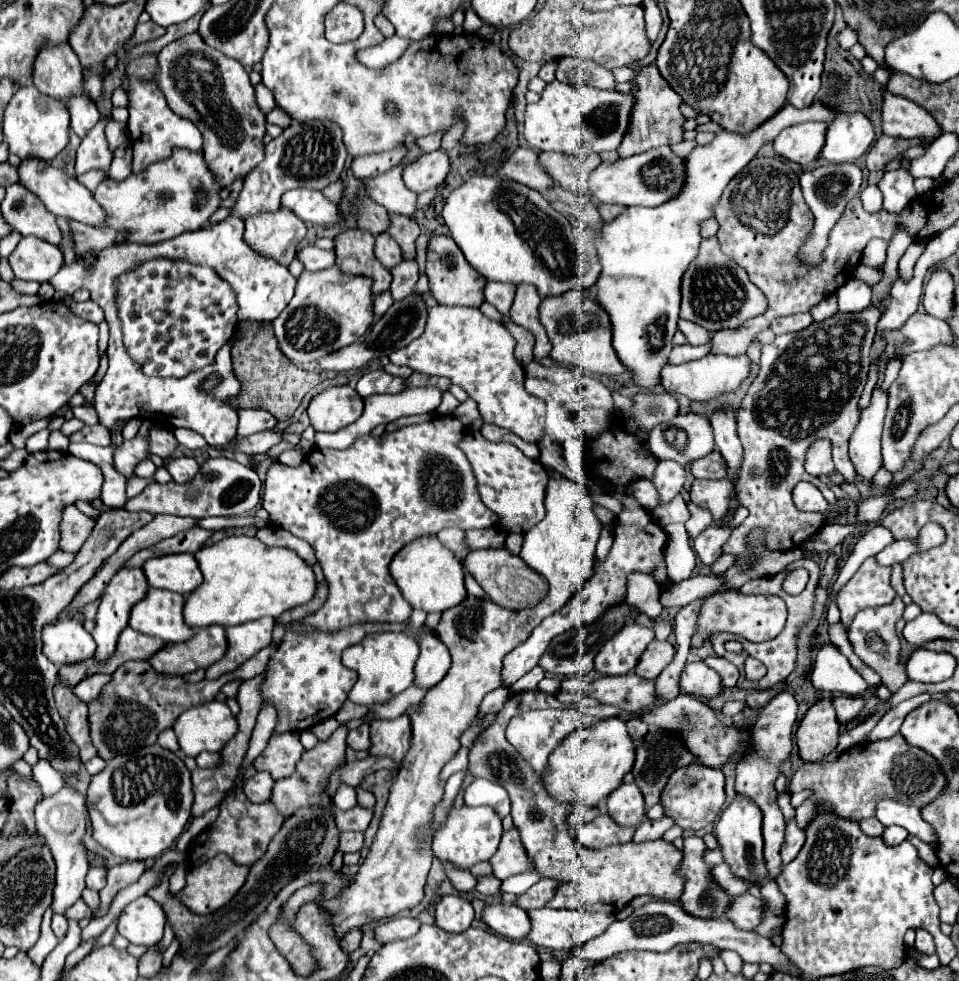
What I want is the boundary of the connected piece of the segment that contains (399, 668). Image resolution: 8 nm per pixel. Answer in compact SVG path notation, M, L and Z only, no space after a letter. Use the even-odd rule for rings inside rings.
M375 632L367 634L359 644L343 650L341 662L345 668L357 672L357 684L349 692L349 700L355 704L381 704L395 694L407 690L413 684L413 666L419 656L419 644L407 632Z

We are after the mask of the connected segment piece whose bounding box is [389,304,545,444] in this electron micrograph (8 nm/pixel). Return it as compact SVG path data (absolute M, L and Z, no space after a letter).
M433 306L427 310L425 332L409 346L395 350L389 360L431 376L447 376L477 404L485 422L501 426L537 444L545 436L545 402L523 388L523 368L513 356L515 340L503 324L481 316L479 308Z

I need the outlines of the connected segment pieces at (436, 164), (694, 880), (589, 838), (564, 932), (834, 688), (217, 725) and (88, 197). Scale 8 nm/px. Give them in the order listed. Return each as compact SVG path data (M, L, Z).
M429 152L417 162L403 168L403 182L415 194L439 186L449 174L449 158L445 152Z
M697 836L685 838L683 846L683 864L681 864L681 874L687 876L685 882L685 892L681 896L683 910L693 914L693 916L723 916L723 908L727 906L729 896L713 884L709 876L709 866L701 860L705 850L705 844Z
M609 814L597 816L593 822L583 824L575 830L577 844L583 844L583 848L605 848L609 844L623 844L631 842L635 834L635 828L627 828L611 820Z
M539 908L529 910L531 920L531 932L525 936L531 944L539 948L549 948L553 952L569 952L573 948L583 946L587 940L599 936L607 926L615 920L613 914L587 914L583 910L551 910L551 908Z
M831 644L817 652L811 682L817 690L845 696L863 696L863 692L869 688L867 682L849 664L849 660Z
M211 700L183 712L183 716L175 720L173 730L181 754L195 758L205 750L219 752L237 732L237 720L225 702Z
M23 160L19 166L19 182L25 184L31 192L35 192L43 204L47 206L47 210L51 210L55 216L65 216L69 220L87 224L87 226L103 226L107 224L107 212L103 212L103 208L99 208L99 204L95 202L95 196L77 182L77 178L69 178L65 176L61 170L49 166L49 162L43 160Z

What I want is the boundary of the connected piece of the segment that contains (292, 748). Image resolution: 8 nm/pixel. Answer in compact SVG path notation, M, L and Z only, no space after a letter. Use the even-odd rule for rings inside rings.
M275 732L263 754L255 758L255 768L279 780L295 772L295 764L301 760L303 752L305 748L299 742L299 732Z

